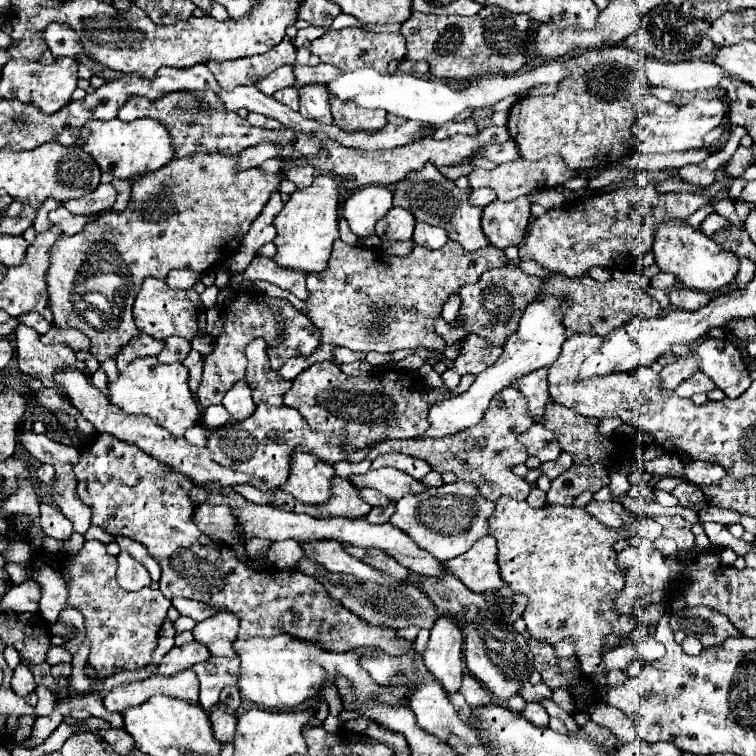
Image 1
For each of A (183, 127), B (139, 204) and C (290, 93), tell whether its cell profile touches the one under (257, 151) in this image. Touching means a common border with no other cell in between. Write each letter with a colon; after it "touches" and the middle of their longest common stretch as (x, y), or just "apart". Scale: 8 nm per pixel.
A: touches (248, 146)
B: touches (245, 167)
C: apart

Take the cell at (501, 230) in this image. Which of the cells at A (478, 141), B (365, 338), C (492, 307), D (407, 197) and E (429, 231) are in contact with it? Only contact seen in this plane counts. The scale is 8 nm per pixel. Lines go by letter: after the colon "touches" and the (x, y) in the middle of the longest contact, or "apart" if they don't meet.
A: apart
B: touches (496, 247)
C: apart
D: touches (482, 228)
E: apart

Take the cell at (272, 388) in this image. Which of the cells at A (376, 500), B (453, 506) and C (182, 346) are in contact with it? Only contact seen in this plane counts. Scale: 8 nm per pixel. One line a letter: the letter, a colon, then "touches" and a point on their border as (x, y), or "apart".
A: apart
B: apart
C: apart

